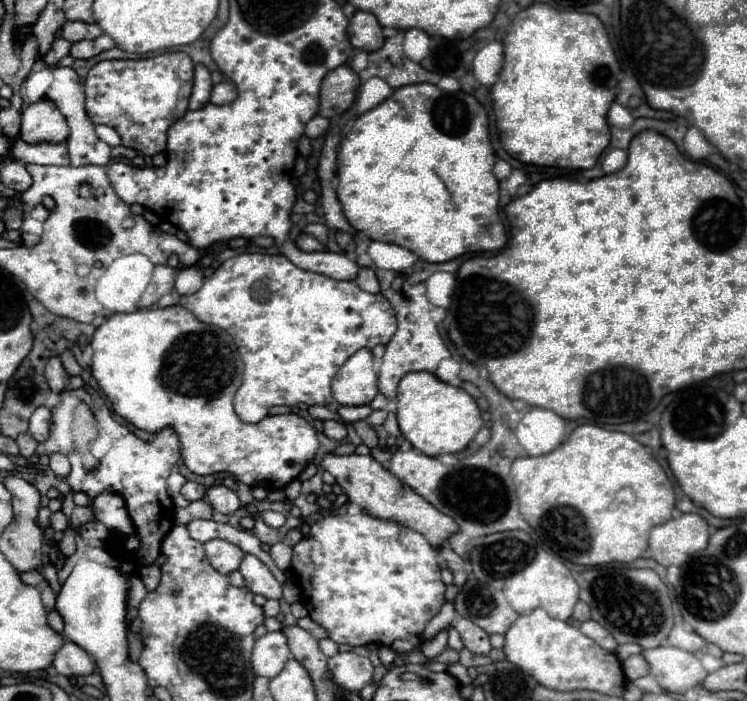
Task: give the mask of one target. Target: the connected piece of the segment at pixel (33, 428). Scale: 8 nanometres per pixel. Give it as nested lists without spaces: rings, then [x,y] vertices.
[[[45,406],[37,408],[29,418],[29,434],[37,442],[45,442],[49,438],[49,426],[51,426],[51,410]]]

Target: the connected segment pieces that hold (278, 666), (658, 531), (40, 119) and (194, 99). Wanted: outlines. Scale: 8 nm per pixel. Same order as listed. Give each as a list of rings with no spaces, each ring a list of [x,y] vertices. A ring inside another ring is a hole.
[[[267,632],[255,642],[251,662],[257,676],[275,678],[289,658],[291,652],[287,646],[287,636],[283,632]]]
[[[681,514],[675,520],[659,524],[649,534],[649,558],[661,566],[683,566],[693,552],[709,542],[709,524],[699,514]]]
[[[43,98],[27,106],[21,120],[21,138],[29,144],[37,142],[65,142],[69,136],[69,126],[59,108]]]
[[[203,64],[195,66],[195,82],[193,82],[193,94],[189,98],[189,110],[199,110],[201,106],[205,106],[211,98],[211,74]]]

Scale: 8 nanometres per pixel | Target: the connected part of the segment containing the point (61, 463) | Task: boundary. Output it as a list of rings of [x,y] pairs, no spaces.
[[[53,454],[49,460],[51,460],[49,466],[51,466],[51,470],[53,470],[57,476],[65,478],[65,476],[69,474],[69,460],[67,460],[63,454]]]

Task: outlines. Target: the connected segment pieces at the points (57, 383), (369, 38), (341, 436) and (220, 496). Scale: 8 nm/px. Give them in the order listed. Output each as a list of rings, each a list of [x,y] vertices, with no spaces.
[[[57,356],[49,358],[47,368],[45,368],[45,378],[47,378],[49,388],[55,394],[61,394],[63,390],[69,388],[69,374],[63,370],[63,364],[61,364],[61,360]]]
[[[355,12],[349,20],[347,34],[353,47],[365,52],[375,52],[385,42],[383,28],[371,12]]]
[[[327,420],[327,422],[325,422],[325,430],[323,430],[323,434],[325,434],[327,438],[331,438],[331,440],[345,440],[345,436],[347,436],[347,428],[345,428],[343,422]]]
[[[213,486],[207,490],[207,496],[209,496],[209,502],[211,506],[221,512],[221,514],[235,514],[239,508],[241,508],[241,502],[237,498],[237,494],[225,486]]]

